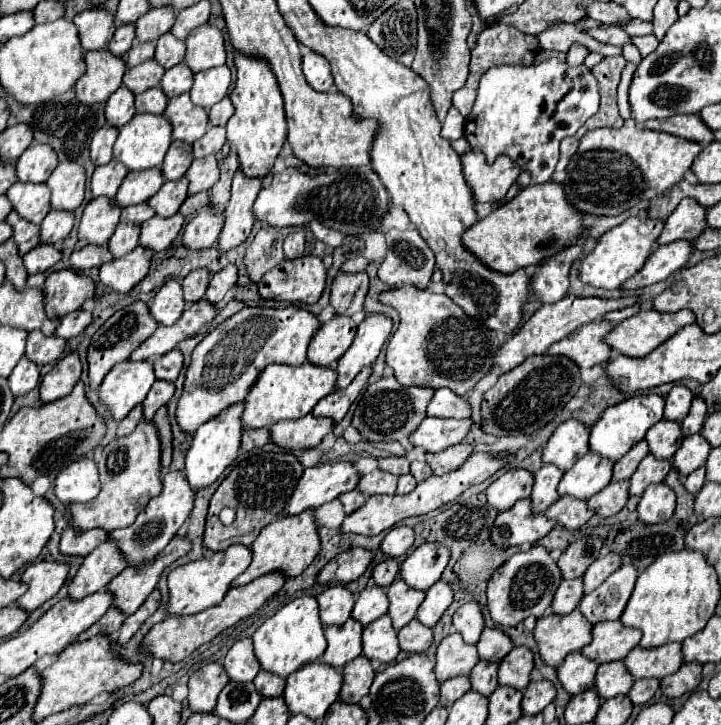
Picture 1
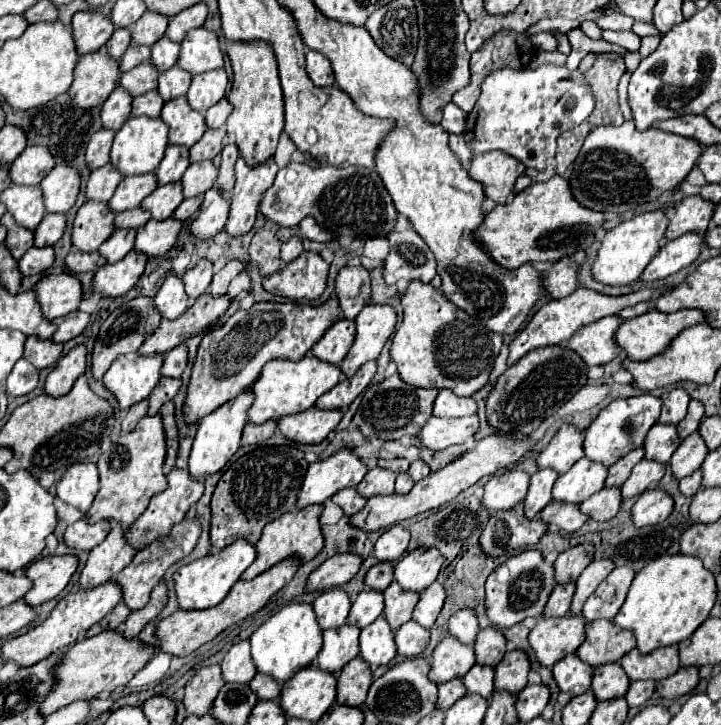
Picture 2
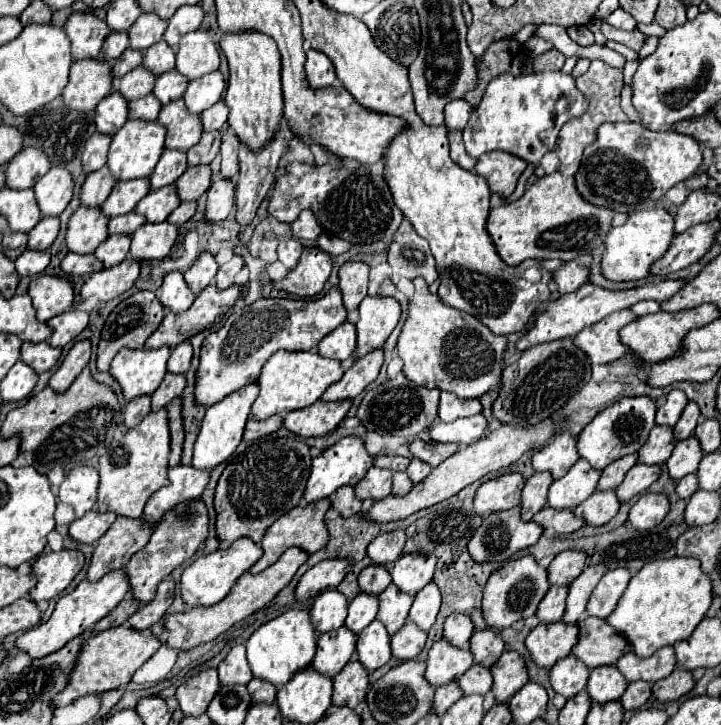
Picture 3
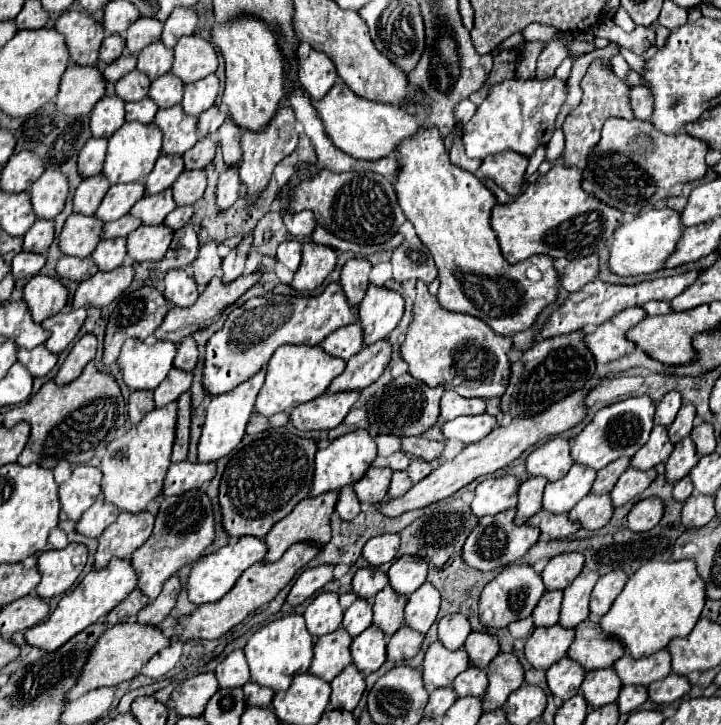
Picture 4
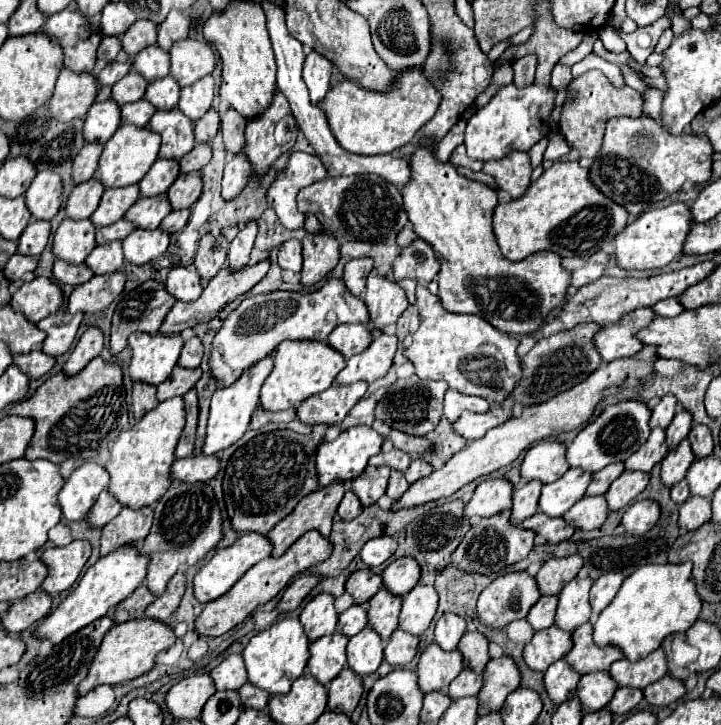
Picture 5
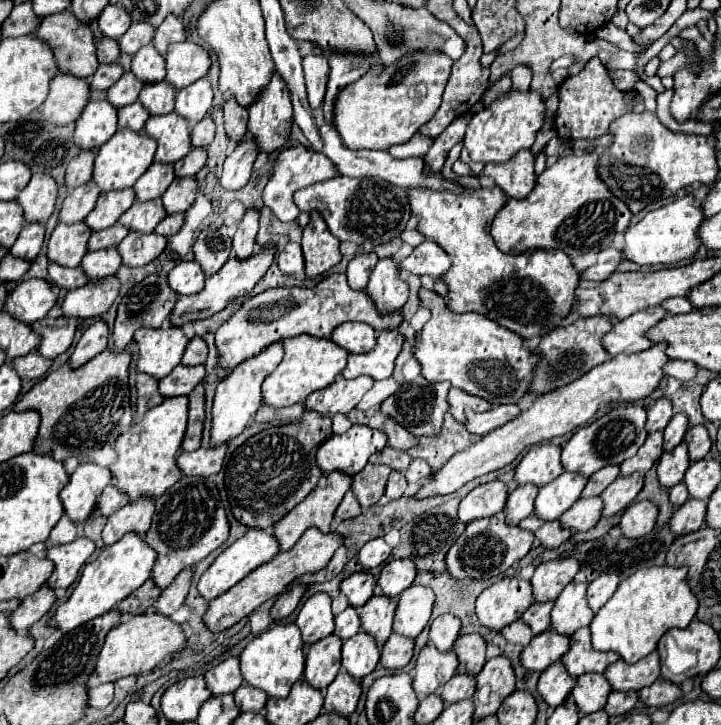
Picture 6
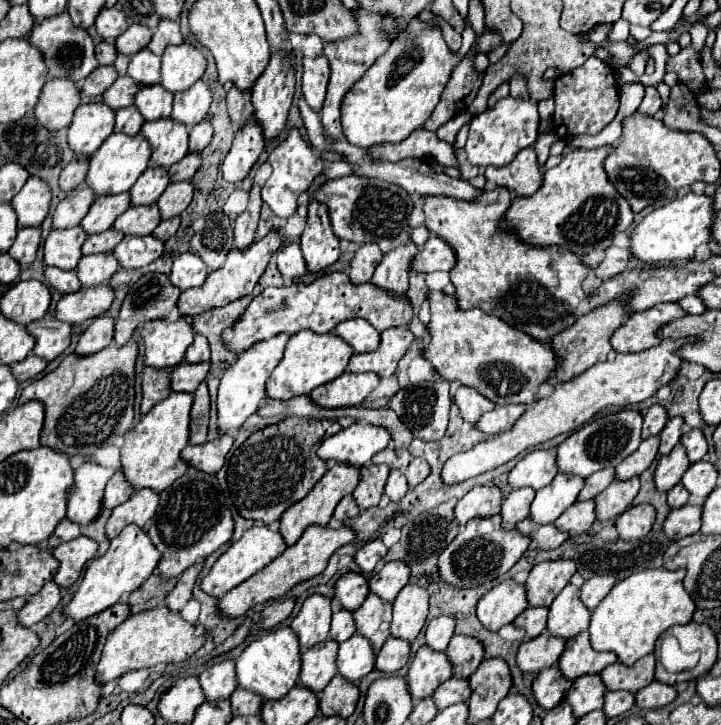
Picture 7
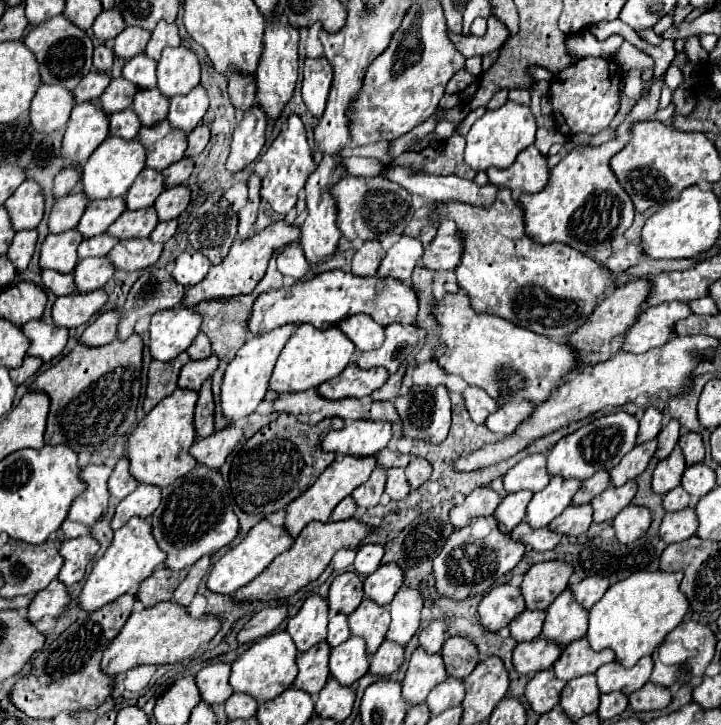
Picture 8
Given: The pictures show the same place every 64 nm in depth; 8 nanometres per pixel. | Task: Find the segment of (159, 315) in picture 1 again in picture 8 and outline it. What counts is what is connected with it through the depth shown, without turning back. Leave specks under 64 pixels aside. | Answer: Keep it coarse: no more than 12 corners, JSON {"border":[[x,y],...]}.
{"border":[[182,252],[172,272],[182,286],[198,284],[210,270],[200,252]]}

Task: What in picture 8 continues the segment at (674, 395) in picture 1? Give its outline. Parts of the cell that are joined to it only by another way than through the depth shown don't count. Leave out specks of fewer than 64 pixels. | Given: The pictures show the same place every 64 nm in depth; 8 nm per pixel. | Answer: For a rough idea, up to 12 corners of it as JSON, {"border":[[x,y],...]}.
{"border":[[646,408],[636,444],[654,440],[662,430],[660,410]]}

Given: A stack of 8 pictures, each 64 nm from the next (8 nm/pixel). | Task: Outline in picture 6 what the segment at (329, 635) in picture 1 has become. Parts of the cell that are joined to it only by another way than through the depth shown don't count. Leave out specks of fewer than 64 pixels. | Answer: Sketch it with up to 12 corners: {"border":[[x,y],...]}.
{"border":[[340,638],[312,644],[304,680],[324,690],[340,670]]}

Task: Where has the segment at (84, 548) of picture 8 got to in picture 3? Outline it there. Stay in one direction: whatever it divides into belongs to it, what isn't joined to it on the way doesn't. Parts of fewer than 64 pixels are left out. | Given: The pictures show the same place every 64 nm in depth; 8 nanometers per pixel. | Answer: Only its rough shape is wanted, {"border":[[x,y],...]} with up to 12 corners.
{"border":[[80,550],[40,554],[34,602],[62,594],[84,566]]}

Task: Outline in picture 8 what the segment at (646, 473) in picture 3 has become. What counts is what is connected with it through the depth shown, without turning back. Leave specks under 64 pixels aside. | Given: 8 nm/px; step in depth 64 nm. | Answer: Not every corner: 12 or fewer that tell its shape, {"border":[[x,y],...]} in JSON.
{"border":[[636,482],[592,498],[594,522],[612,520],[630,504],[636,494]]}

